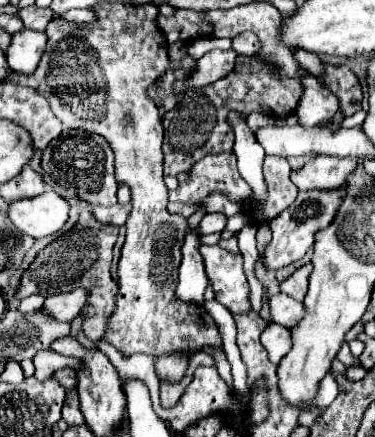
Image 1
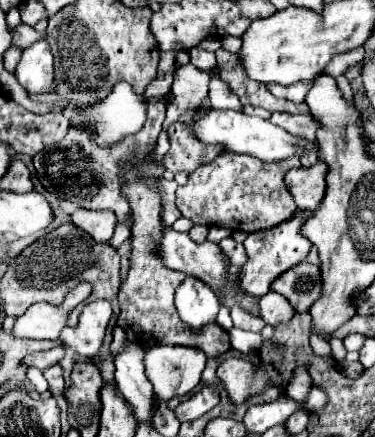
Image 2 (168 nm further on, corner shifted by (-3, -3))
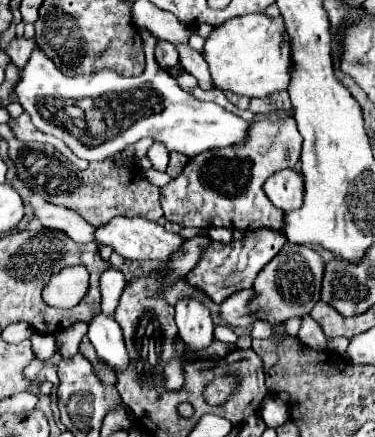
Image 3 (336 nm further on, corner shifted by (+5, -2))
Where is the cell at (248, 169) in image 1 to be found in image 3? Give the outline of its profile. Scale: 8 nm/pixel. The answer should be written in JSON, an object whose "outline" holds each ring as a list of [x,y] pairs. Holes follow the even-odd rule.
{"outline":[[[180,43],[176,47],[180,53],[180,65],[198,79],[202,89],[208,91],[208,65],[204,63],[202,55],[198,51],[192,51],[192,47],[188,43]]]}

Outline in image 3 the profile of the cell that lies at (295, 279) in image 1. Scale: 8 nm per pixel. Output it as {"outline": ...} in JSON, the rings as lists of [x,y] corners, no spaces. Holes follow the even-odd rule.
{"outline":[[[286,243],[276,259],[272,259],[256,277],[254,281],[254,299],[250,301],[252,315],[260,321],[266,321],[270,325],[284,323],[290,317],[302,317],[312,311],[316,301],[320,301],[320,287],[322,287],[322,273],[324,273],[324,261],[322,257],[306,247],[296,243]]]}

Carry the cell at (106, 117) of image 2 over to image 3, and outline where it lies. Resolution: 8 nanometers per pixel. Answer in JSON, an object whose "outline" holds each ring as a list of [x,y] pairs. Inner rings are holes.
{"outline":[[[34,49],[28,65],[24,67],[22,79],[16,85],[16,95],[18,95],[18,101],[24,107],[24,111],[30,115],[32,123],[42,133],[50,133],[50,135],[62,139],[76,157],[88,159],[88,161],[110,159],[110,157],[122,153],[128,145],[140,141],[142,137],[150,137],[152,141],[162,143],[170,153],[176,151],[186,157],[194,157],[208,149],[230,147],[232,143],[242,143],[246,139],[246,131],[248,131],[244,119],[236,117],[234,113],[222,109],[216,103],[198,101],[190,93],[182,91],[176,85],[176,79],[156,63],[154,53],[146,55],[146,69],[138,77],[122,77],[108,69],[100,69],[90,75],[68,77],[40,49]]]}

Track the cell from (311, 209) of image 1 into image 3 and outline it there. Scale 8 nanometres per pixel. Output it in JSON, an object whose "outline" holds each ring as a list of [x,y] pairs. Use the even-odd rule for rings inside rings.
{"outline":[[[268,229],[250,231],[244,235],[244,239],[232,241],[232,243],[210,241],[208,247],[202,251],[198,265],[188,275],[184,275],[184,279],[194,289],[200,289],[202,293],[206,293],[214,303],[222,303],[228,295],[232,295],[232,291],[250,289],[260,269],[280,251],[280,247],[286,241],[288,239],[282,231],[268,231]]]}

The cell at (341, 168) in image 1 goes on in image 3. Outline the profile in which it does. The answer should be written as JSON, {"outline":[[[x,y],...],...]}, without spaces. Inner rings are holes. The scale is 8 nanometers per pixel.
{"outline":[[[294,169],[278,171],[272,177],[268,177],[264,183],[264,193],[282,211],[300,209],[304,195],[302,191],[304,191],[304,179]]]}

